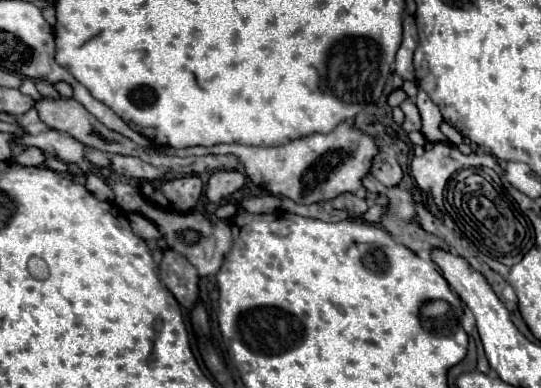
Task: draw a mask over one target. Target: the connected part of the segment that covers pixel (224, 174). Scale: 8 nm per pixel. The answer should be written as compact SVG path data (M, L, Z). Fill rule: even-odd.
M215 171L207 183L207 197L213 203L219 203L223 197L229 197L237 189L241 189L245 177L239 171Z

